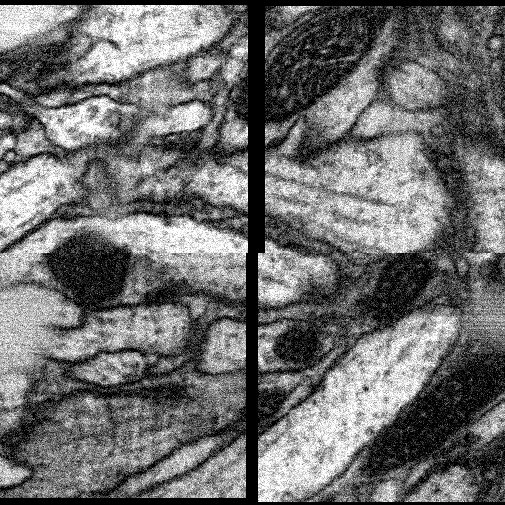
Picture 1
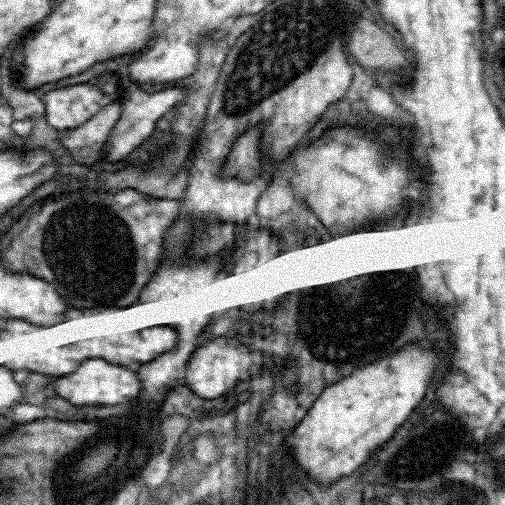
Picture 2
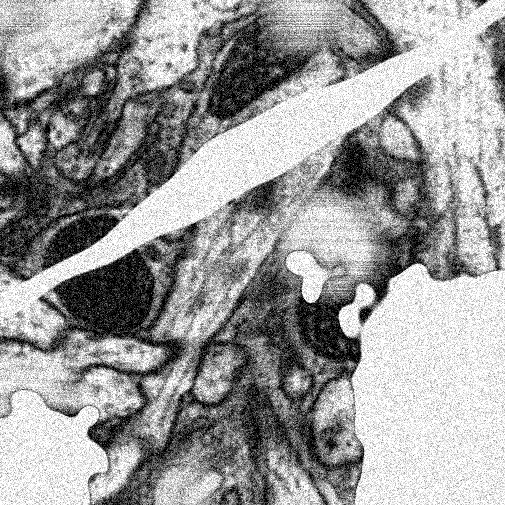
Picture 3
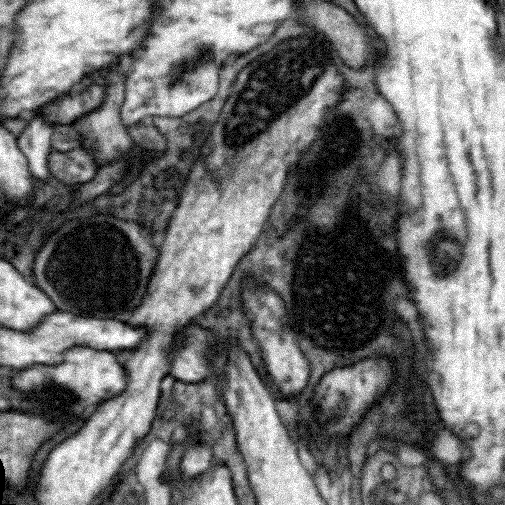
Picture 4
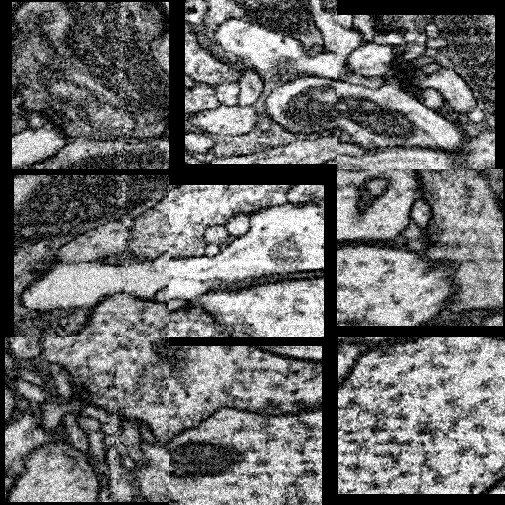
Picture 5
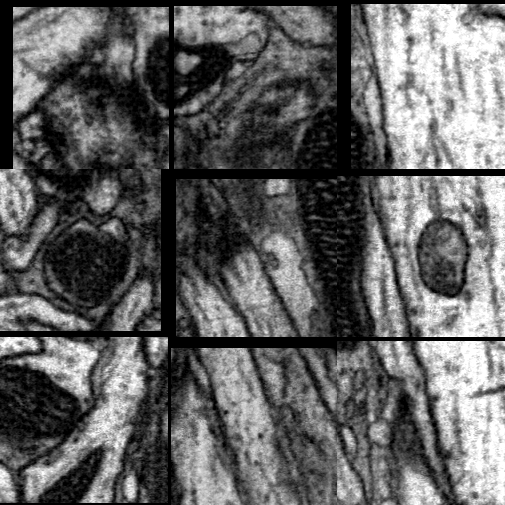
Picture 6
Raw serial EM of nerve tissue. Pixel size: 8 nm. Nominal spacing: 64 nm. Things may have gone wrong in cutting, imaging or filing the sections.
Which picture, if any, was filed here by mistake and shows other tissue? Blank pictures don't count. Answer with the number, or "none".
5

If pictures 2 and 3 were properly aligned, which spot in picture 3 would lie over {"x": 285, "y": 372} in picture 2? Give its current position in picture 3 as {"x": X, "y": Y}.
{"x": 289, "y": 368}

